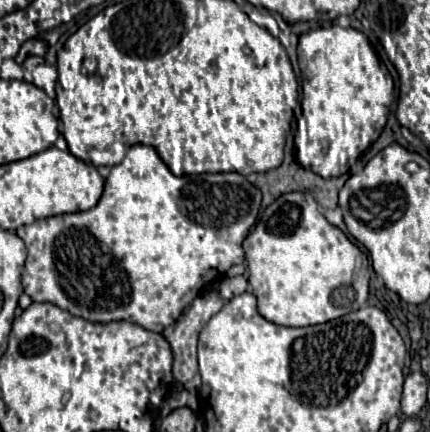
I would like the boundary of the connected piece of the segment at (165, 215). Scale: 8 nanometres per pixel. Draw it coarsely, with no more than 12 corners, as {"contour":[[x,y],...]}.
{"contour":[[130,147],[18,227],[32,301],[162,333],[244,263],[262,193]]}

